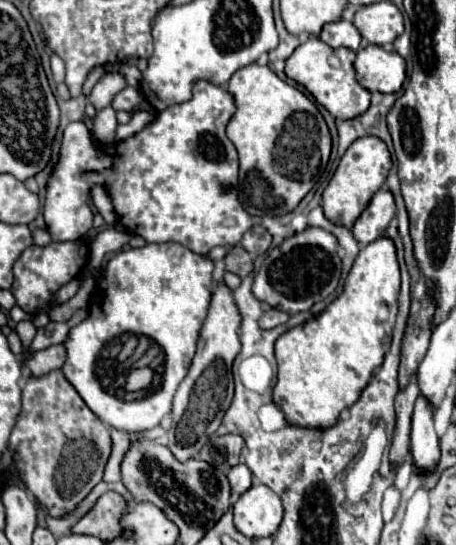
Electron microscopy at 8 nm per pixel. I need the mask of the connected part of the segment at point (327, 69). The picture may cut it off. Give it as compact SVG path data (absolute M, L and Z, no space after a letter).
M309 37L287 59L285 75L295 83L303 85L317 99L317 103L321 103L335 119L355 119L369 109L371 93L357 83L353 61L355 53L351 49L345 47L333 49L319 37Z

